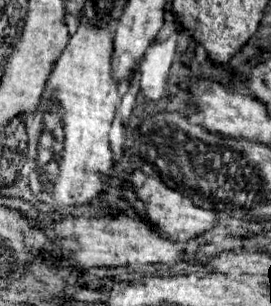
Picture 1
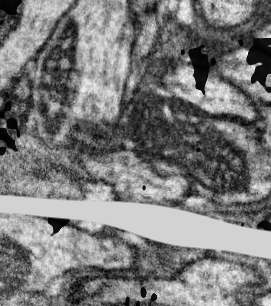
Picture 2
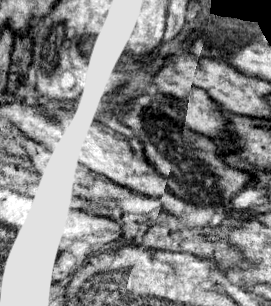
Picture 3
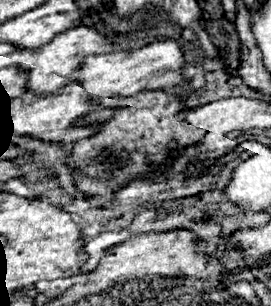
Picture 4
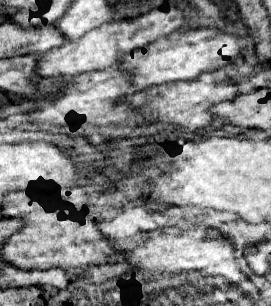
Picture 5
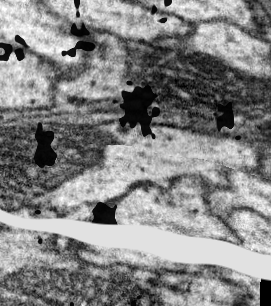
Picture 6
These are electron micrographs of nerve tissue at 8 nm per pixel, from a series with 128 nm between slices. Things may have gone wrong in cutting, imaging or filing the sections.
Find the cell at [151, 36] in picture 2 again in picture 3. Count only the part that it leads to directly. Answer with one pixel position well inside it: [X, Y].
[177, 5]

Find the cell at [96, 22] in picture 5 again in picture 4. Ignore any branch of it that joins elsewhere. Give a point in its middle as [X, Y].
[36, 27]

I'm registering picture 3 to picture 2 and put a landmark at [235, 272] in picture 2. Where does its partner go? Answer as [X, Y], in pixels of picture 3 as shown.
[240, 265]

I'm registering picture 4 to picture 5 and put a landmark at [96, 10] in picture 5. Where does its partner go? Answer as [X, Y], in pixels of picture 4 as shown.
[90, 5]

